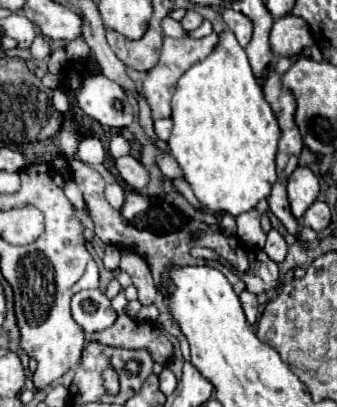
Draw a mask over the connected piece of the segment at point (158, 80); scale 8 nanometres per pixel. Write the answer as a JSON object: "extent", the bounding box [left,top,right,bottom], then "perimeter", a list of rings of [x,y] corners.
{"extent":[143,34,217,118],"perimeter":[[[209,34],[201,40],[193,40],[189,36],[183,36],[179,40],[173,40],[173,38],[163,38],[163,48],[161,48],[161,58],[157,62],[157,66],[153,70],[147,72],[147,78],[143,82],[143,96],[147,98],[151,110],[153,110],[153,118],[167,118],[171,116],[171,94],[175,90],[175,84],[179,80],[179,76],[189,68],[193,66],[195,62],[201,62],[217,44],[217,34]]]}

